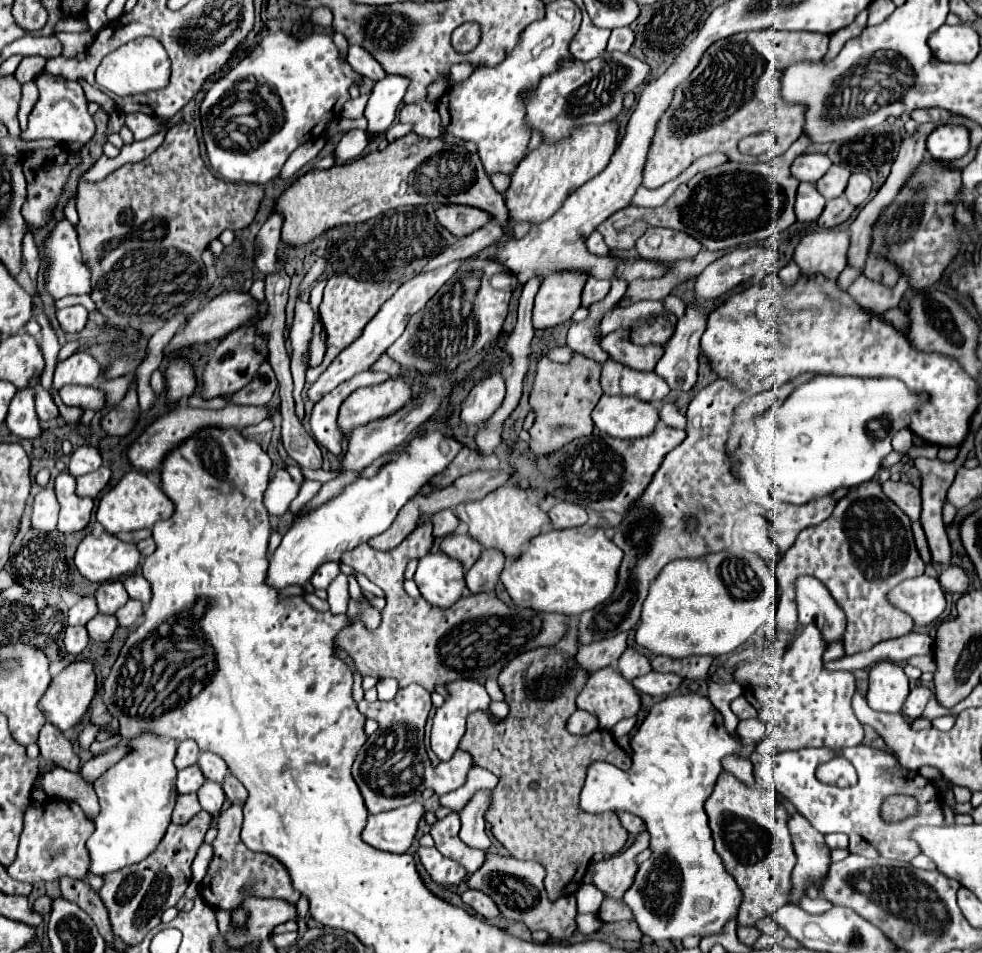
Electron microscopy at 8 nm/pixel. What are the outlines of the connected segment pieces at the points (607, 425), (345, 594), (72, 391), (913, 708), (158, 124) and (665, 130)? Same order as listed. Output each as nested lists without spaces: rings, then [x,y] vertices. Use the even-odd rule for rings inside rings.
[[[603,395],[591,413],[595,427],[619,439],[637,439],[653,433],[659,411],[653,403],[637,397]]]
[[[339,573],[333,583],[327,589],[329,593],[329,605],[331,605],[331,613],[345,613],[347,611],[347,603],[349,603],[349,585],[347,585],[347,575]]]
[[[65,385],[59,389],[59,397],[65,405],[75,405],[83,409],[105,409],[105,393],[95,387]]]
[[[923,685],[915,687],[915,689],[909,693],[909,697],[907,697],[905,705],[903,705],[903,715],[907,715],[909,719],[917,719],[917,717],[923,713],[929,697],[931,697],[931,691],[929,691],[927,687],[923,687]]]
[[[129,113],[127,115],[127,127],[133,131],[133,135],[135,135],[135,139],[139,141],[139,139],[147,139],[147,137],[151,137],[151,135],[155,135],[155,133],[159,133],[159,129],[169,121],[167,117],[149,117],[149,115],[145,115],[145,113]]]
[[[779,29],[745,31],[715,41],[703,53],[693,73],[675,89],[669,109],[661,115],[647,153],[641,185],[645,185],[647,189],[657,189],[663,183],[675,179],[697,157],[713,151],[723,151],[729,161],[743,163],[771,161],[773,157],[785,153],[789,145],[803,133],[805,105],[789,103],[781,97],[783,71],[797,61],[823,59],[827,45],[829,35]],[[737,81],[751,83],[751,95],[757,93],[759,97],[737,97]],[[761,131],[773,131],[777,137],[775,145],[759,157],[741,155],[737,149],[739,139]]]

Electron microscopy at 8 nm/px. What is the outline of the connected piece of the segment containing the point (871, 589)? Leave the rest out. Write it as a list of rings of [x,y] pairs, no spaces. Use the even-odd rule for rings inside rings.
[[[867,481],[865,485],[849,489],[849,493],[837,501],[829,519],[803,529],[777,563],[775,573],[781,585],[781,601],[775,629],[781,629],[781,633],[797,633],[799,619],[793,581],[801,575],[809,575],[829,589],[831,597],[847,615],[847,655],[867,651],[887,639],[903,637],[913,631],[913,621],[905,613],[893,609],[887,601],[887,593],[901,581],[923,575],[923,571],[925,563],[915,547],[909,517],[883,495],[877,481]]]

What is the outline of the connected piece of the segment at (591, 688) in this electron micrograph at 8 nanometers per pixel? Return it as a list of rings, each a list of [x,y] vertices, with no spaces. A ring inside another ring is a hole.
[[[605,667],[589,677],[577,697],[577,707],[597,715],[601,729],[613,729],[621,719],[639,713],[641,699],[631,681],[621,677],[617,669]]]

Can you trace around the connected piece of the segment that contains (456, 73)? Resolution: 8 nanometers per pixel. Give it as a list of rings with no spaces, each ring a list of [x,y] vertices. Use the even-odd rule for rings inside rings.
[[[455,63],[455,65],[451,67],[451,71],[449,71],[449,75],[451,75],[449,85],[459,83],[459,81],[465,81],[475,69],[477,69],[477,65],[471,65],[471,63]]]

